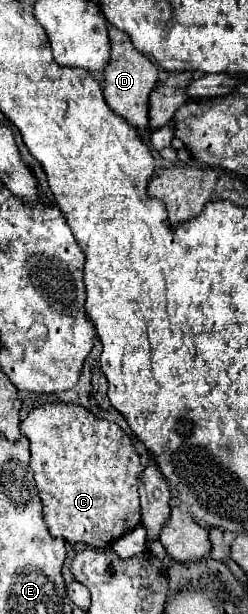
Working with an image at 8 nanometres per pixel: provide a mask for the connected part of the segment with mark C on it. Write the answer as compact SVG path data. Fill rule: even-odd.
M44 404L34 408L28 418L20 422L20 432L30 440L30 468L34 470L34 480L44 504L44 520L52 536L104 550L116 538L128 534L140 524L138 478L144 468L140 464L138 452L120 426L96 418L82 406Z

